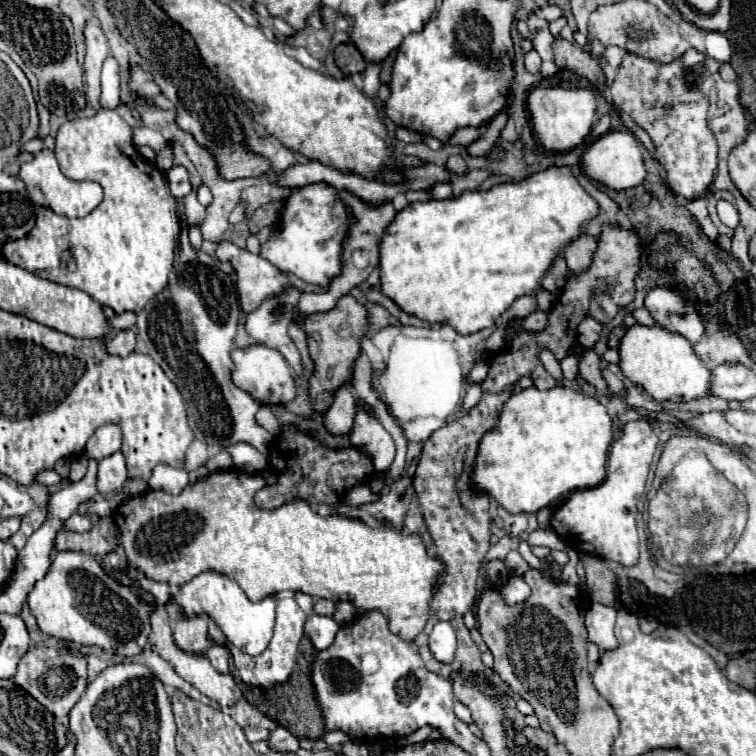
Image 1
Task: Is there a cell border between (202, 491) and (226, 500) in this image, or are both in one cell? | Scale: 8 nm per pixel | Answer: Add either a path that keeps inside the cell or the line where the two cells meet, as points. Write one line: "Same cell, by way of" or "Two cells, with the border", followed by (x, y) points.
Same cell, by way of (209, 506)

